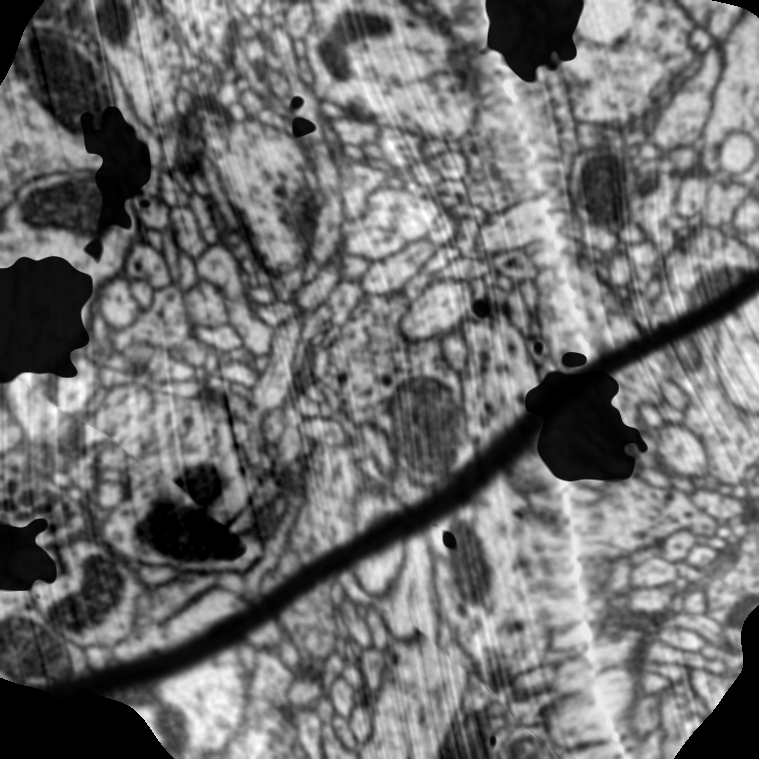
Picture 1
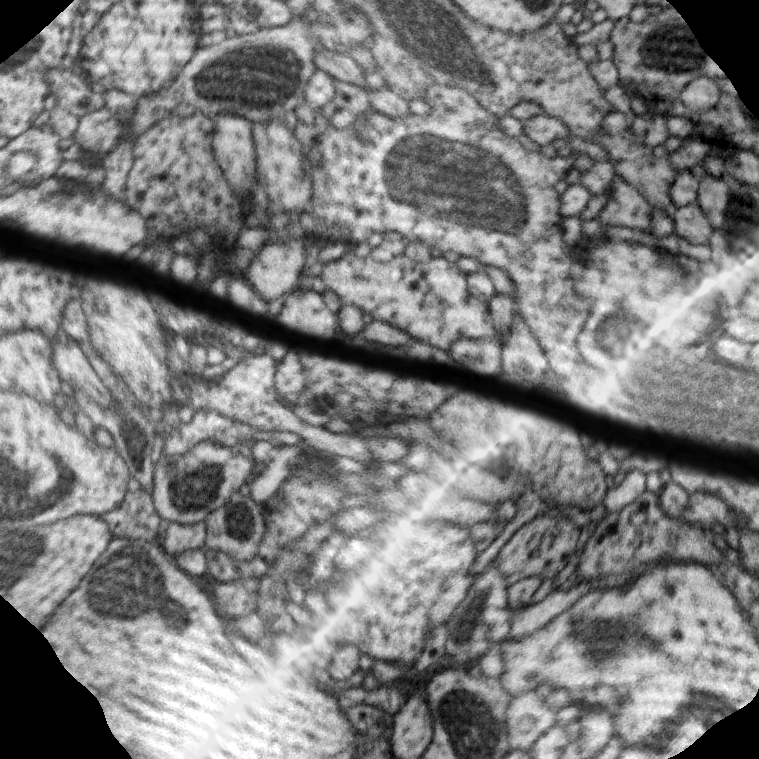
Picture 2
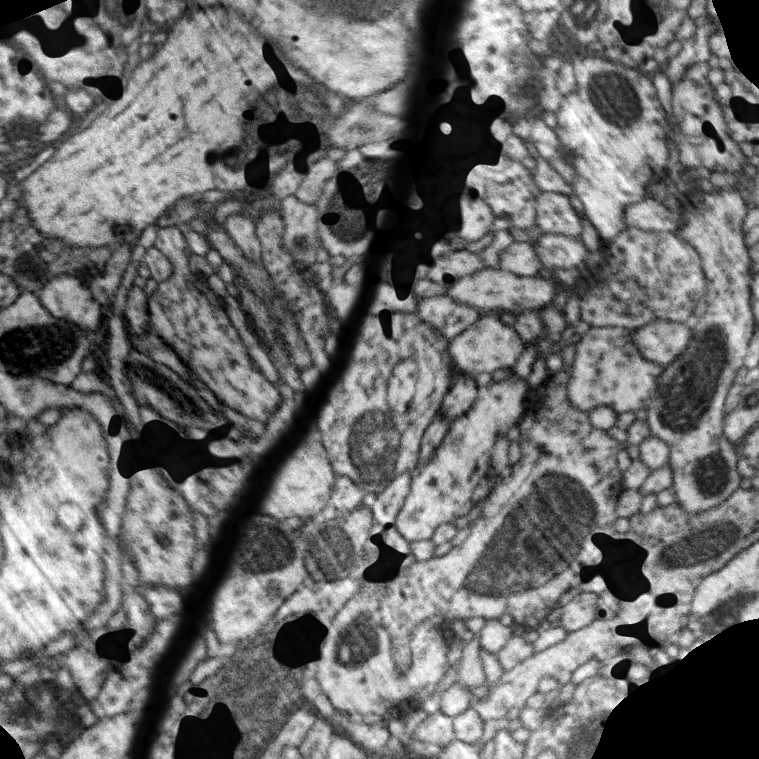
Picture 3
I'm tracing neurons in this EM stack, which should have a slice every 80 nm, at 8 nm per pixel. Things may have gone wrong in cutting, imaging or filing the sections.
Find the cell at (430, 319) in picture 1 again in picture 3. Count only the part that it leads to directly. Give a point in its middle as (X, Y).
(486, 345)

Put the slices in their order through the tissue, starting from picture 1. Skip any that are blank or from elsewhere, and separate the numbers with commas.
1, 2, 3

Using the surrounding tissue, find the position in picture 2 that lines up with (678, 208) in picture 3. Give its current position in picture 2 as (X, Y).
(103, 167)

